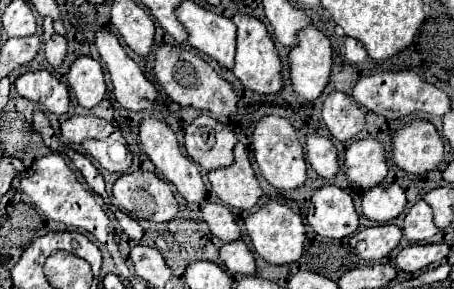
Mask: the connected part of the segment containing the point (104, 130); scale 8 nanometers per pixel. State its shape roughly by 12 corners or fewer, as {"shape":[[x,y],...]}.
{"shape":[[72,115],[60,125],[70,143],[104,139],[114,127],[106,119]]}

